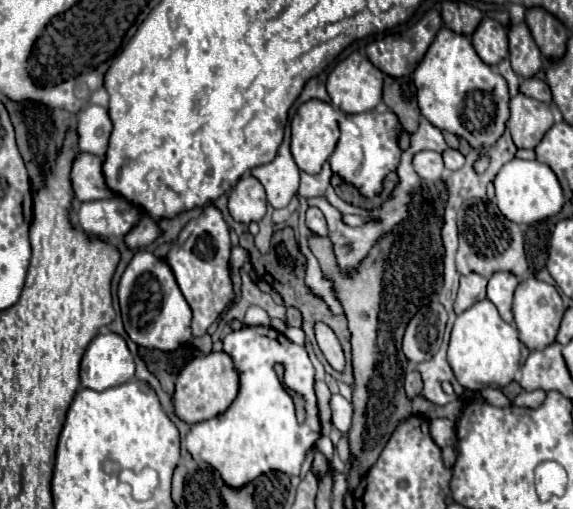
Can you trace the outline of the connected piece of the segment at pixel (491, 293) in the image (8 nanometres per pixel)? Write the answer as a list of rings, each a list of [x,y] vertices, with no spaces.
[[[506,272],[492,274],[492,278],[488,282],[488,300],[498,308],[502,320],[508,324],[514,322],[512,296],[514,296],[516,286],[518,286],[518,278],[514,274],[506,274]]]

